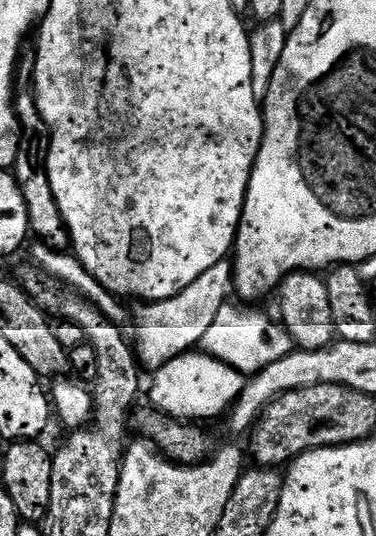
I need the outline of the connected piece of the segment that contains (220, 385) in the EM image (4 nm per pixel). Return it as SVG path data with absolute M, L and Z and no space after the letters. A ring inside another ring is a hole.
M186 353L172 359L166 367L156 368L153 384L148 384L147 395L156 410L173 419L205 421L216 415L224 416L237 402L247 382L246 376L231 365L204 353Z

